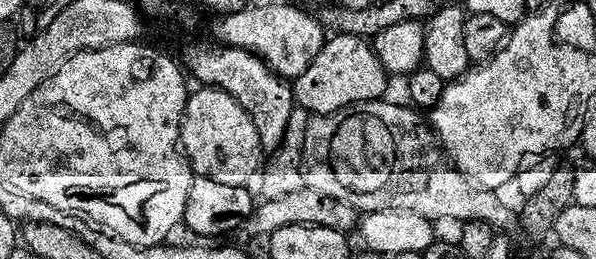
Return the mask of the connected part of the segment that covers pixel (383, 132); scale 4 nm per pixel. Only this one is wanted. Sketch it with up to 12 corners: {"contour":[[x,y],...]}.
{"contour":[[391,100],[311,117],[307,187],[363,215],[516,214]]}

